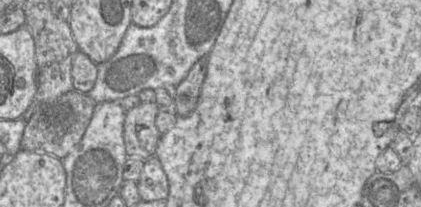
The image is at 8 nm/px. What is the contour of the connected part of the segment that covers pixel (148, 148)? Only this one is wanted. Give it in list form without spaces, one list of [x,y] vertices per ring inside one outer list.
[[[144,102],[125,114],[124,143],[129,157],[148,159],[155,156],[161,134],[156,126],[159,105]]]

